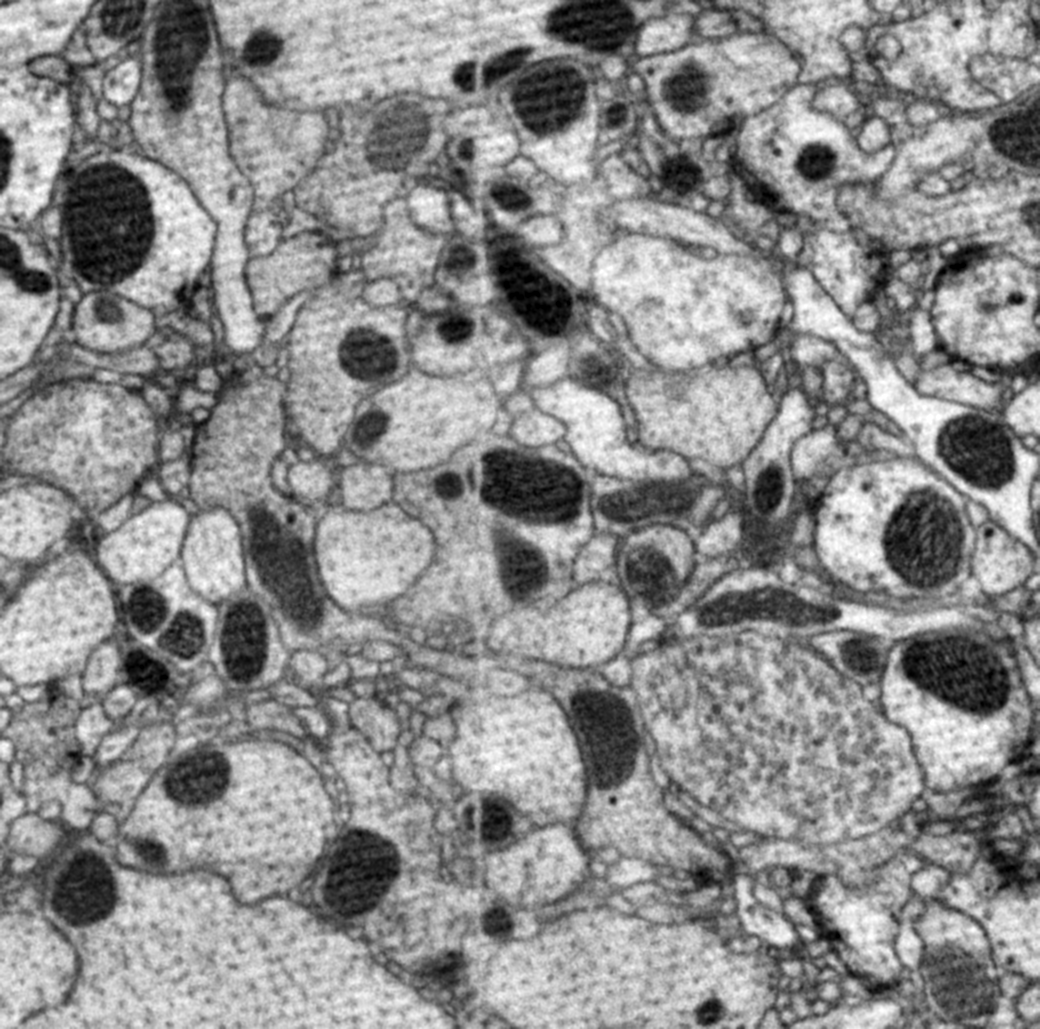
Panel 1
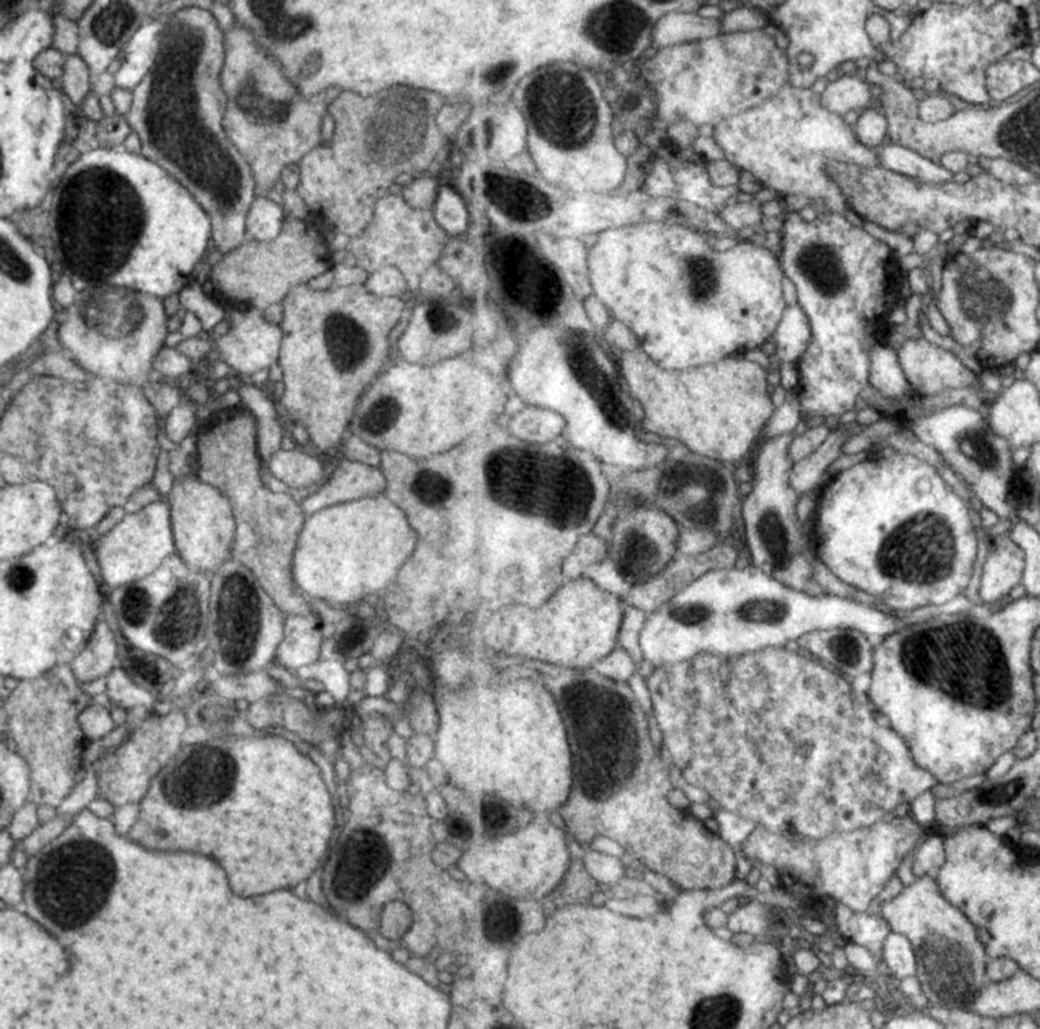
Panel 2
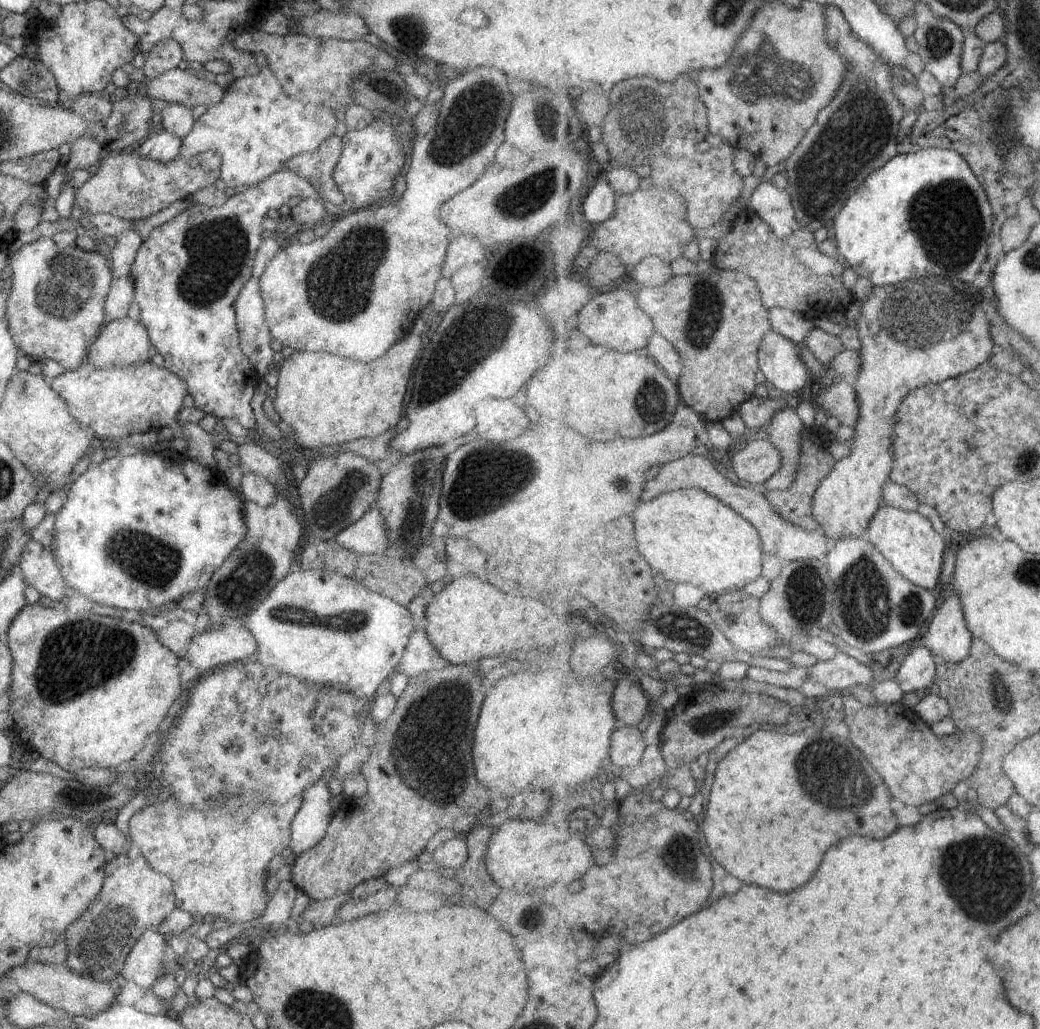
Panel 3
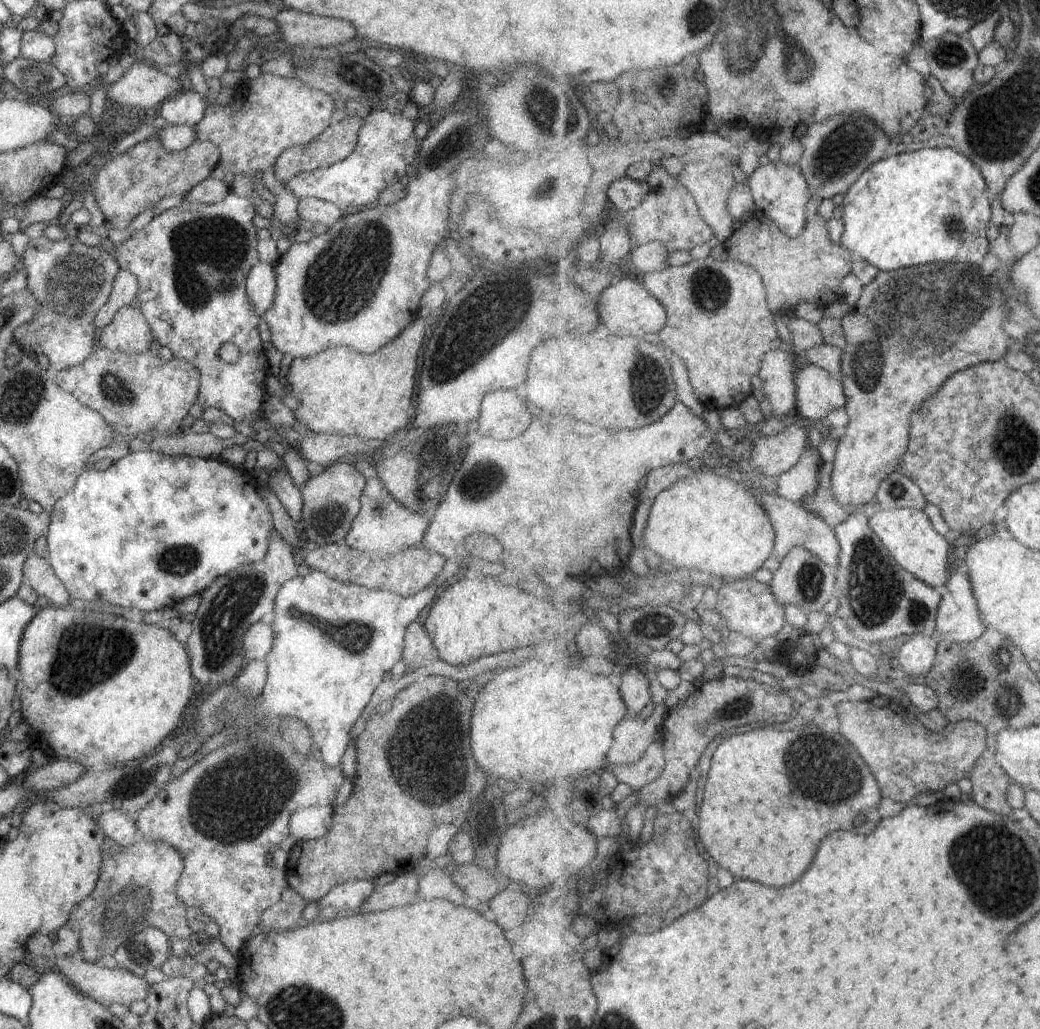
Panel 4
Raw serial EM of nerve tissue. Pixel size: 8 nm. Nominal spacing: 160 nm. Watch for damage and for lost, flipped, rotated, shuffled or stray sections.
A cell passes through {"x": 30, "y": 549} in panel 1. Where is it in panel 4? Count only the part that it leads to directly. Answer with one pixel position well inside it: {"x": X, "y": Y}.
{"x": 1038, "y": 516}

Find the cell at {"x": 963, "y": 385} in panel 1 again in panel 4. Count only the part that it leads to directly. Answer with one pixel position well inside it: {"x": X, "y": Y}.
{"x": 128, "y": 331}

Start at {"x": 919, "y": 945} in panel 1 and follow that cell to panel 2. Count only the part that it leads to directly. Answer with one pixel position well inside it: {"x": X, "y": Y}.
{"x": 898, "y": 952}

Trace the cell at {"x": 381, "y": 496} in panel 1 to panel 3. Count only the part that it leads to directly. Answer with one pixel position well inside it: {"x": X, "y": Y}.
{"x": 788, "y": 543}

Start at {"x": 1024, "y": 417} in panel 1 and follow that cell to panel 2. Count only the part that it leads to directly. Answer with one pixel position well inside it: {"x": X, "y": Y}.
{"x": 1017, "y": 414}

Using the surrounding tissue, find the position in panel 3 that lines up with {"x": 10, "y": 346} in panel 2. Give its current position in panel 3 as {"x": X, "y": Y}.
{"x": 1029, "y": 346}

